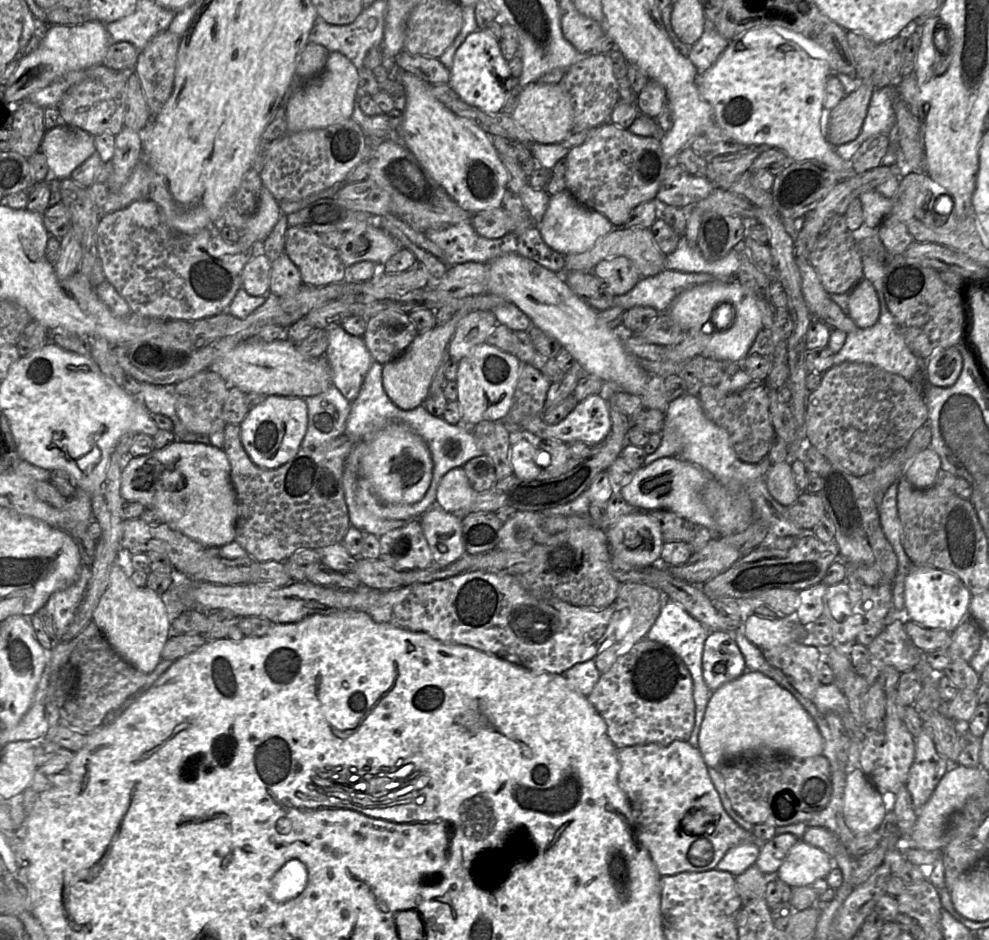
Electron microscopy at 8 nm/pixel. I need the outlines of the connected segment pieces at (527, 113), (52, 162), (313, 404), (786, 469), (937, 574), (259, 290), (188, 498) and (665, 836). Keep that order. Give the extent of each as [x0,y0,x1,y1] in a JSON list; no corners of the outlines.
[[511,82,573,144],[39,124,96,181],[301,385,352,449],[765,461,801,505],[905,567,971,633],[242,252,272,296],[121,442,238,548],[617,740,757,876]]

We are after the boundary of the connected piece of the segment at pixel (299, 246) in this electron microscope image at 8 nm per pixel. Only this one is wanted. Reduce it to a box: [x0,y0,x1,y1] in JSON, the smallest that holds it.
[284,226,346,287]

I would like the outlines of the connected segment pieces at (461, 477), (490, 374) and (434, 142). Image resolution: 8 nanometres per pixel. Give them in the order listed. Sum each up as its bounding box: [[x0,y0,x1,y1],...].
[[436,467,476,514],[456,343,520,426],[397,71,508,215]]

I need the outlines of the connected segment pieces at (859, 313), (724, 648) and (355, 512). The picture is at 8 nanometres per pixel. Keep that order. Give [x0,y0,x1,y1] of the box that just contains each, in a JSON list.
[[848,279,880,328],[702,631,746,692],[343,469,410,537]]

